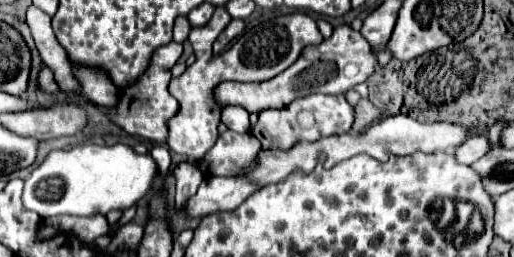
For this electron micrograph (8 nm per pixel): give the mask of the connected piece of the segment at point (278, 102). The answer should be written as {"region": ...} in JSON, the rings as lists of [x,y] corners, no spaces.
{"region":[[[341,24],[333,30],[333,36],[329,40],[321,42],[321,46],[307,46],[299,60],[279,76],[267,82],[221,82],[213,90],[213,98],[219,106],[237,104],[243,106],[249,114],[259,114],[267,108],[283,108],[289,102],[313,92],[345,94],[353,86],[365,82],[375,72],[375,68],[377,58],[371,54],[371,44],[367,44],[361,32],[353,30],[349,24]]]}

